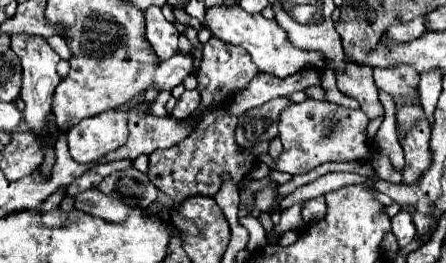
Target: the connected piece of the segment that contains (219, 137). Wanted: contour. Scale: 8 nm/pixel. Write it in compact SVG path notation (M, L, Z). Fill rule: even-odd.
M211 38L203 46L203 60L201 60L201 70L197 74L199 80L199 94L201 94L201 106L197 112L203 112L203 116L197 122L197 128L191 136L187 136L181 144L167 148L167 150L157 150L149 156L149 180L167 196L171 196L173 204L171 208L177 210L179 204L189 198L189 196L215 196L219 186L221 186L221 172L229 172L233 182L239 184L243 176L253 168L257 162L255 154L249 152L239 152L241 148L233 140L233 128L237 126L237 118L229 116L221 104L229 100L235 90L245 88L253 76L257 76L259 68L253 64L249 52L245 48L237 48L233 44L225 44L223 40Z

